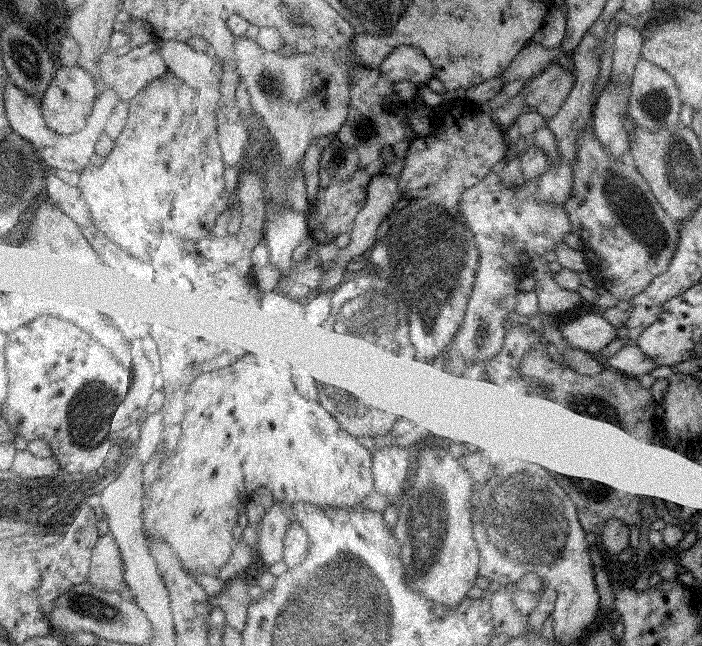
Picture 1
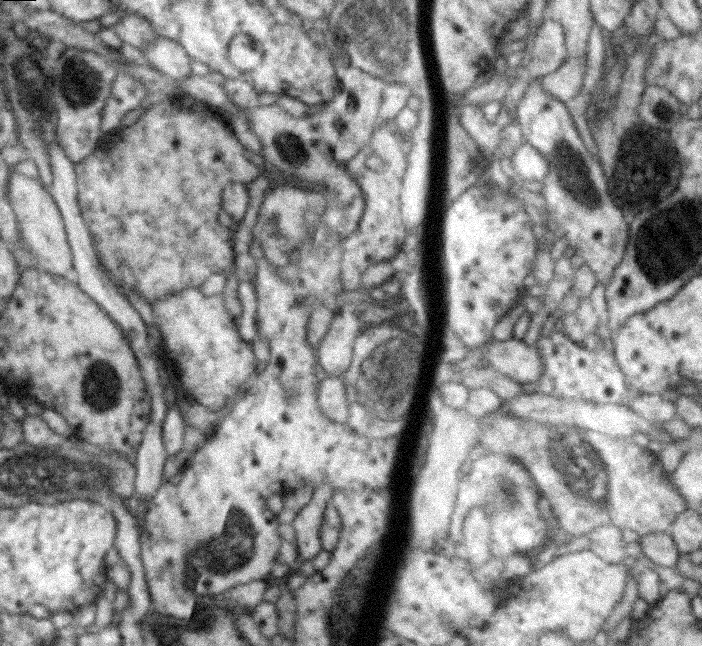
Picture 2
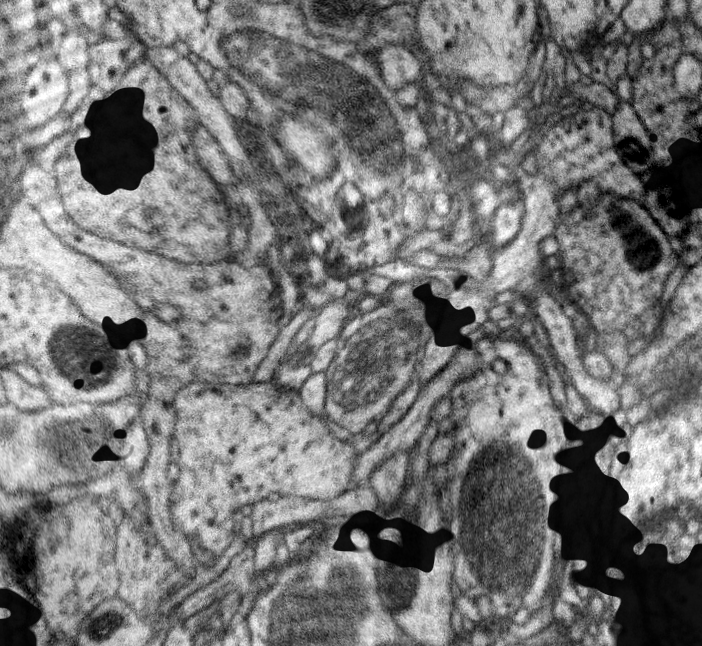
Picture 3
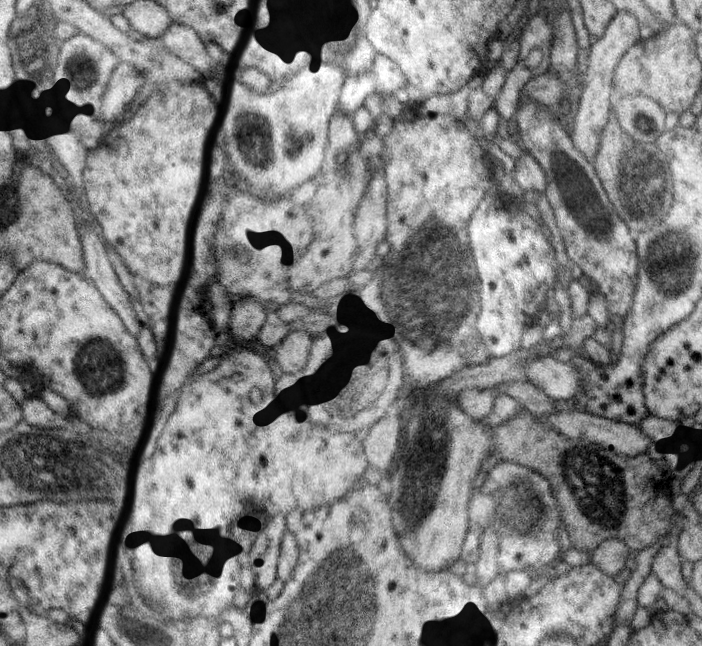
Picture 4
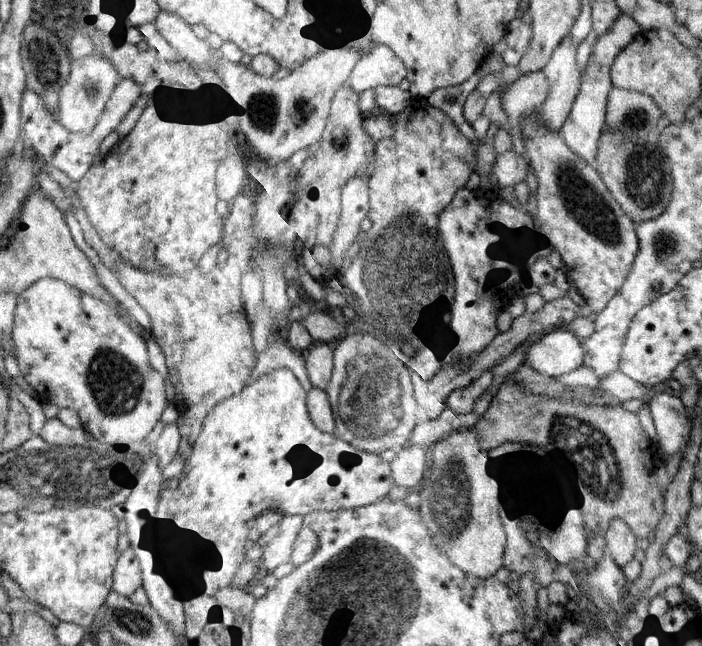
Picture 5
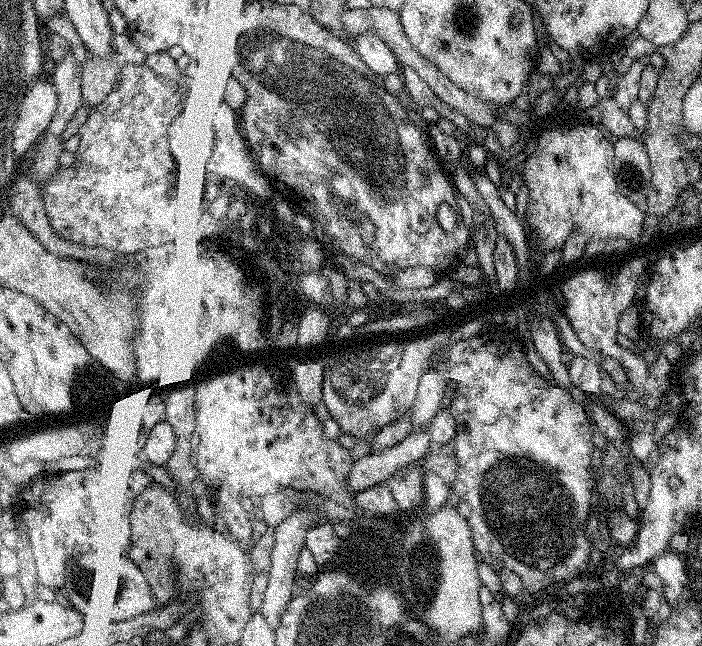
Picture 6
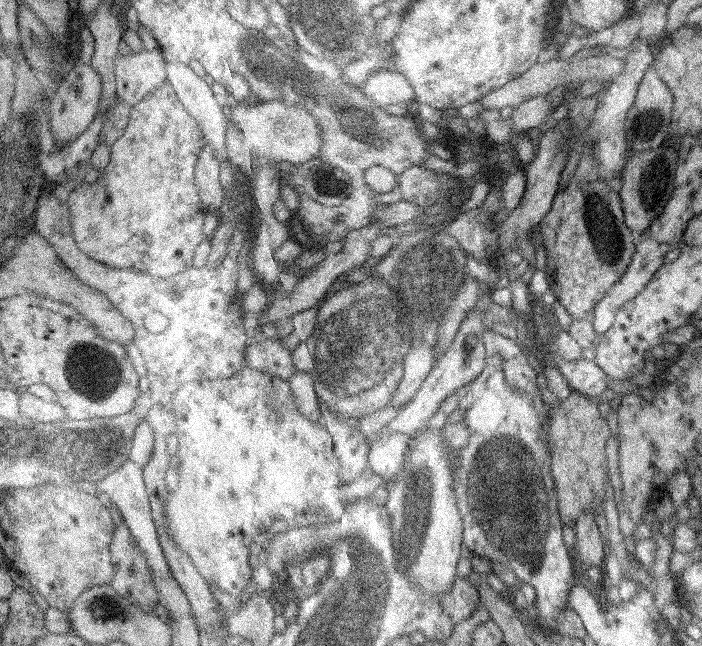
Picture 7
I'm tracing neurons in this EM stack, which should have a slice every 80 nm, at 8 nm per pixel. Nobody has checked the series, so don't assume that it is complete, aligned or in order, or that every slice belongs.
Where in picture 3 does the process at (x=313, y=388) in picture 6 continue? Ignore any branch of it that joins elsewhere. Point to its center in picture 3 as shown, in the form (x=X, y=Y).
(x=314, y=388)

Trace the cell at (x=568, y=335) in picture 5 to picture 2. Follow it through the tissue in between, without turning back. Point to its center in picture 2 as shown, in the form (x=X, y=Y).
(x=519, y=363)

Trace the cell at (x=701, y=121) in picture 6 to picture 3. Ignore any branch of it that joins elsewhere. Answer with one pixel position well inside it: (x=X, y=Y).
(x=689, y=73)

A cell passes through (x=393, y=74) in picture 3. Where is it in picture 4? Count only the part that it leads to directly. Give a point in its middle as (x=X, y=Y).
(x=385, y=77)

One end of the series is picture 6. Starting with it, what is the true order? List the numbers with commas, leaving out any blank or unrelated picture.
6, 3, 7, 1, 5, 4, 2

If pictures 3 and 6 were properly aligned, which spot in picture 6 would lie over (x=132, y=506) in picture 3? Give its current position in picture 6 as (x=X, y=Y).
(x=154, y=487)

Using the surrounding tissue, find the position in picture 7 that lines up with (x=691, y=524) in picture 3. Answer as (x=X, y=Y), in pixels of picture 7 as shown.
(x=692, y=509)

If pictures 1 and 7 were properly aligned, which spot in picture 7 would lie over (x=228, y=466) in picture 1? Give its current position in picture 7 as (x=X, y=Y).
(x=236, y=494)

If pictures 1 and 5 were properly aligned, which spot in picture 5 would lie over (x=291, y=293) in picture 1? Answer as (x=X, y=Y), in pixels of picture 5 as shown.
(x=290, y=336)

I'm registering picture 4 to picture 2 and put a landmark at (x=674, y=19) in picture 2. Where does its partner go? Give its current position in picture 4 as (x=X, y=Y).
(x=659, y=24)

